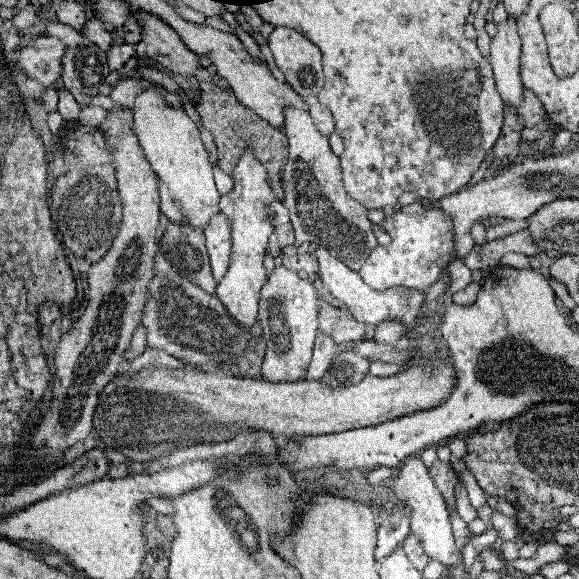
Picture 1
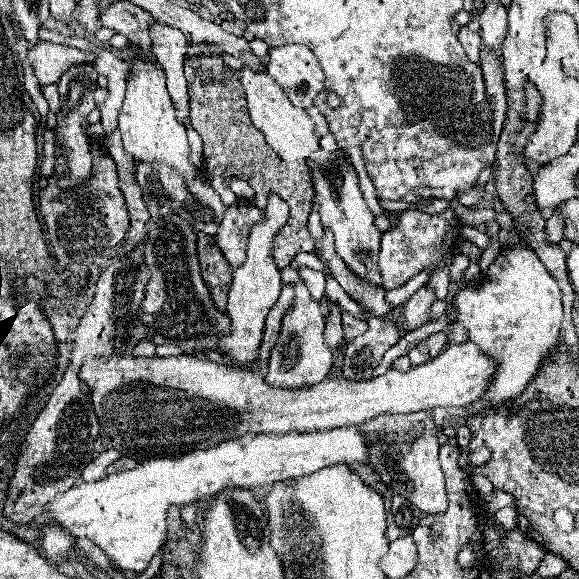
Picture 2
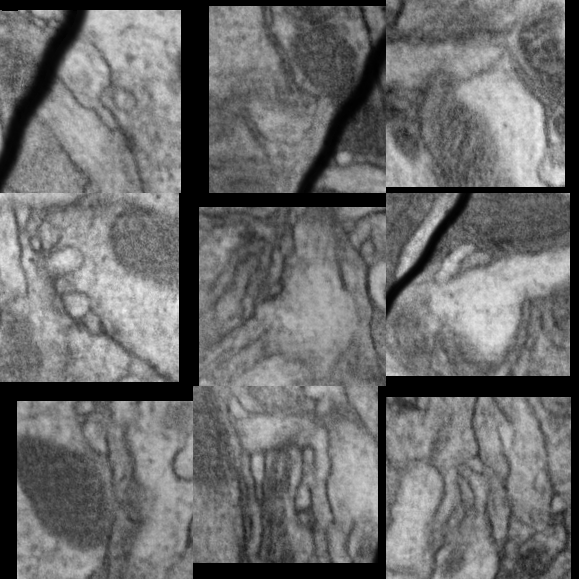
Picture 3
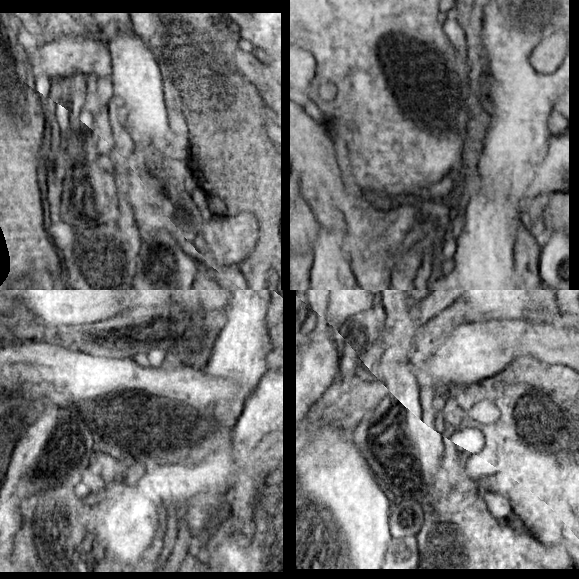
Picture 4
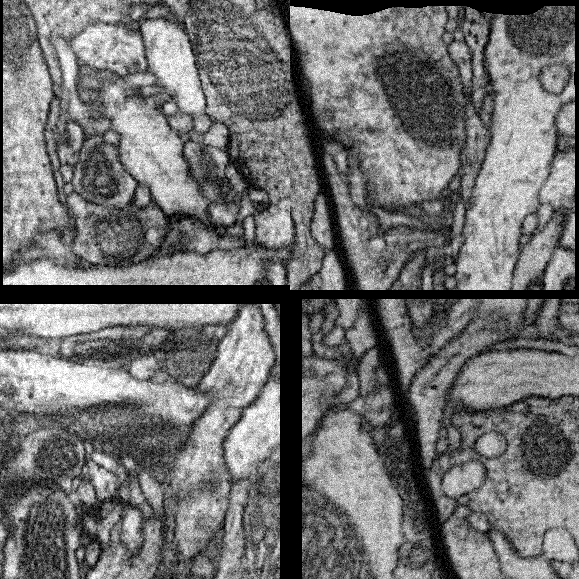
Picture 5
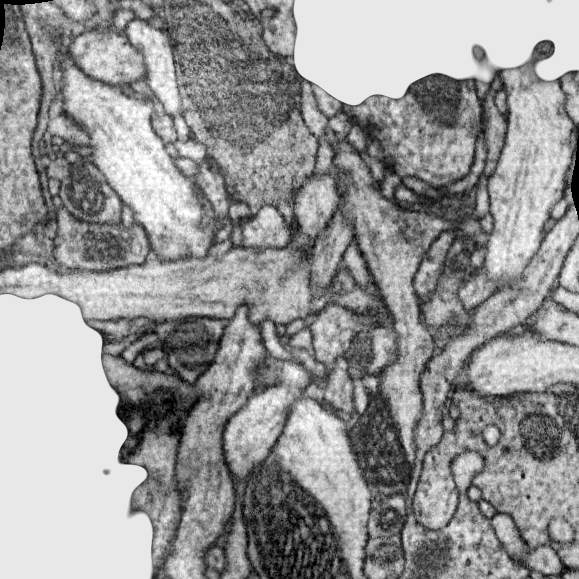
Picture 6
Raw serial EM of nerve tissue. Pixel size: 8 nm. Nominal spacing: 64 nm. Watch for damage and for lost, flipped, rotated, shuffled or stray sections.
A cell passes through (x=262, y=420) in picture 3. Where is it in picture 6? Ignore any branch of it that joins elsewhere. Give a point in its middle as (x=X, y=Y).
(x=107, y=57)

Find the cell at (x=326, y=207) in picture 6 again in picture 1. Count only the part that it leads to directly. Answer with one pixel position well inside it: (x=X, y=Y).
(x=370, y=306)

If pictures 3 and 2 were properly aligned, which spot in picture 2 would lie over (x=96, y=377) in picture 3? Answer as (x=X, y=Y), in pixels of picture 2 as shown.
(x=511, y=572)

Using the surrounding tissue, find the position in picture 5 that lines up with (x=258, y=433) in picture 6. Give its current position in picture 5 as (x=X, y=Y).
(x=257, y=444)

